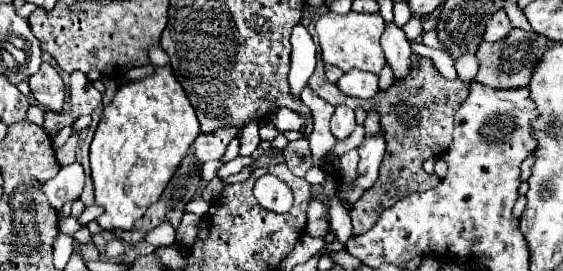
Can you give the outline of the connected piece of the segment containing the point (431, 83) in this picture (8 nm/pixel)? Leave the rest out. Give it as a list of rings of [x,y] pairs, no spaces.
[[[317,50],[316,70],[308,80],[308,86],[332,106],[348,104],[354,110],[362,106],[366,108],[366,112],[370,110],[380,112],[380,124],[386,136],[386,162],[382,162],[380,166],[380,176],[376,184],[368,192],[364,192],[364,196],[360,196],[360,200],[354,204],[350,212],[354,234],[368,232],[368,228],[376,224],[380,212],[384,208],[390,208],[404,196],[436,188],[440,178],[436,174],[426,174],[422,168],[422,162],[430,156],[438,158],[442,152],[448,150],[452,142],[454,112],[462,104],[462,100],[468,96],[468,88],[460,78],[456,80],[444,78],[430,58],[422,58],[420,66],[412,70],[408,78],[400,80],[400,84],[392,84],[384,94],[378,92],[370,100],[360,100],[360,98],[344,96],[332,82],[324,78],[324,62],[322,62],[320,50]]]

